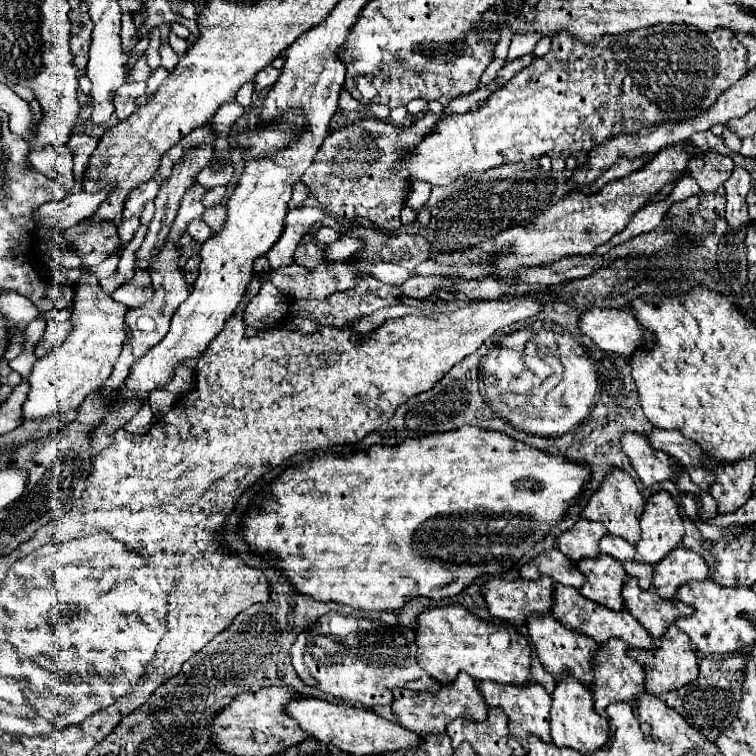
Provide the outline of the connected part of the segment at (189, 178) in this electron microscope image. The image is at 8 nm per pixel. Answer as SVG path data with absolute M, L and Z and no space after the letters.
M198 144L198 146L190 148L188 154L186 154L182 160L178 160L178 162L174 164L170 178L158 182L158 184L160 184L160 192L158 192L158 198L154 200L154 204L156 204L156 214L154 214L152 224L148 226L148 232L146 232L146 238L144 238L142 246L140 246L138 252L136 252L136 258L138 258L136 264L138 264L138 266L148 268L150 258L154 258L154 256L160 252L162 244L166 242L166 234L168 234L168 230L172 228L172 222L174 222L174 216L176 216L176 212L178 212L178 206L180 206L180 202L182 202L184 192L194 184L194 178L196 178L198 172L206 166L206 160L210 160L210 156L214 156L212 152L214 152L212 144Z

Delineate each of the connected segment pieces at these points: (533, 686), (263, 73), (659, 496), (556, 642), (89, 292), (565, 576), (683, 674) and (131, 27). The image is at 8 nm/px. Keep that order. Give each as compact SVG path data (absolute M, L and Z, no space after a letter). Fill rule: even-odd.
M482 680L478 682L478 690L484 696L488 706L500 706L504 708L506 716L510 718L510 736L522 746L522 750L526 752L526 744L528 744L528 736L534 734L546 742L550 742L550 694L546 692L544 686L536 684L536 682L526 682L522 686L516 684L498 684L498 682L490 682L490 680Z
M266 66L264 70L260 70L254 78L254 92L262 92L266 88L270 88L274 84L274 80L278 78L278 70L272 66Z
M664 490L654 492L644 506L640 518L642 536L636 542L636 562L658 564L684 536L682 518L672 496Z
M532 612L532 616L528 616L526 620L526 628L532 640L532 646L542 662L542 666L546 668L546 672L550 672L552 676L560 676L562 672L572 672L580 682L584 682L588 686L590 682L590 656L594 656L594 648L598 646L590 636L570 630L562 624L558 624L558 620L554 620L554 616L550 616L548 612Z
M86 276L80 282L76 298L74 298L74 312L72 312L72 318L70 318L70 322L74 324L74 330L64 340L64 344L60 344L46 358L42 358L34 364L32 374L30 374L30 394L28 394L26 402L22 404L22 422L42 420L42 418L48 418L56 412L66 414L70 410L76 410L90 392L96 392L100 386L104 386L104 382L112 374L114 362L118 360L122 344L124 344L124 336L126 336L126 332L124 332L124 314L126 314L126 310L128 308L124 304L116 302L114 298L106 296L100 290L98 280L94 276Z
M550 548L546 552L538 554L536 558L532 558L528 564L524 564L520 568L522 578L538 578L540 574L546 574L554 582L568 584L574 588L580 588L586 580L578 572L578 568L574 568L574 562L568 556L564 556L558 548Z
M682 634L682 644L676 644L670 638L662 638L660 644L654 650L638 650L638 662L645 673L644 688L650 694L662 694L668 692L670 688L680 688L698 676L698 656L696 648L692 646L690 638Z
M128 13L121 14L121 32L122 50L132 50L139 41L137 37L137 28L133 23L132 16Z

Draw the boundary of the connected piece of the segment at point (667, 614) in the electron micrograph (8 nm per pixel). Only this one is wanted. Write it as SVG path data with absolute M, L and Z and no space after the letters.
M634 576L626 578L626 584L622 588L624 608L638 618L638 622L652 634L654 640L662 638L666 628L678 618L678 616L690 616L692 608L678 602L678 600L664 600L654 592L646 592L638 588L638 580Z

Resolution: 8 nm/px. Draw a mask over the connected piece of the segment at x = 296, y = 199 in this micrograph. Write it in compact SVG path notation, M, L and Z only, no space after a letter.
M298 182L298 184L294 186L294 190L292 190L292 198L290 198L288 206L290 206L290 208L300 206L300 204L306 200L306 196L308 196L308 188L306 188L302 182Z

